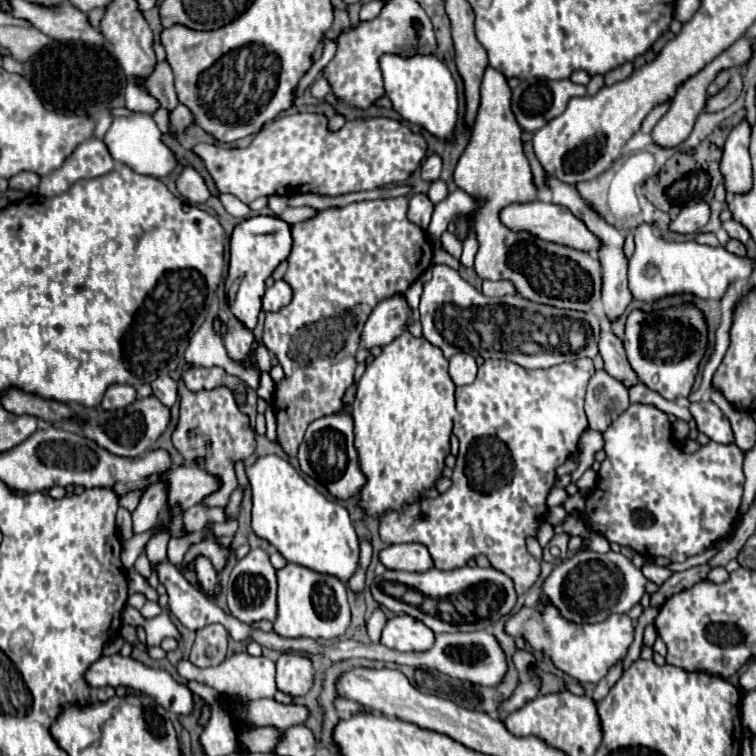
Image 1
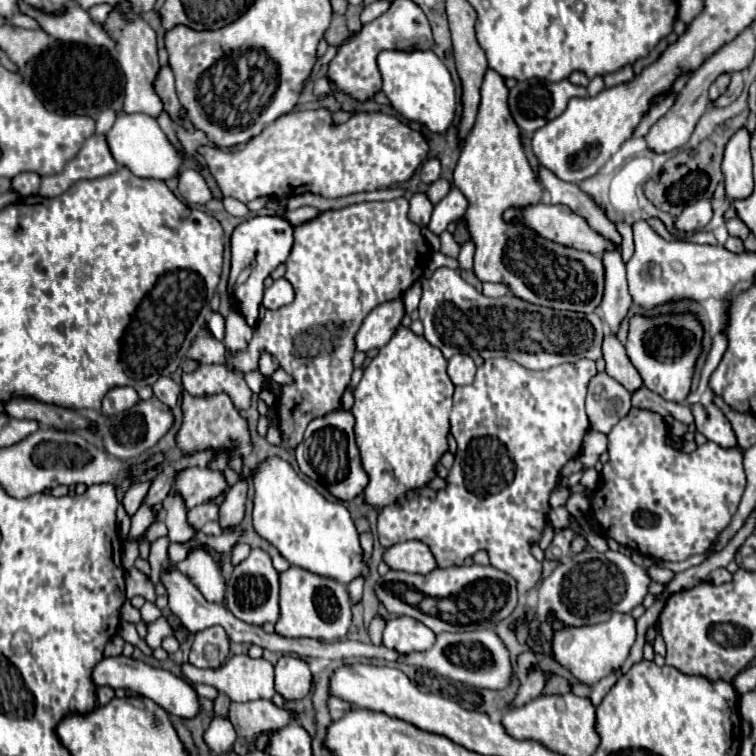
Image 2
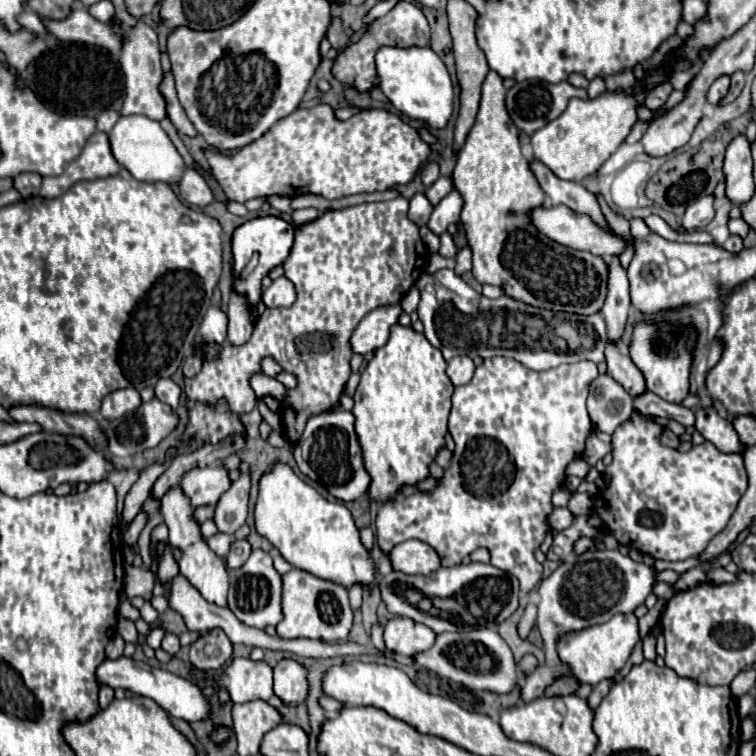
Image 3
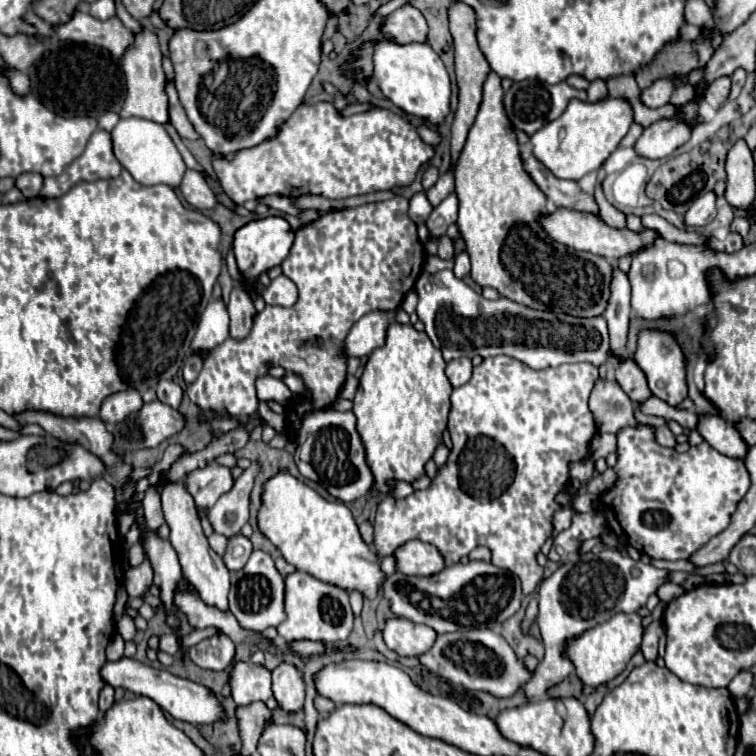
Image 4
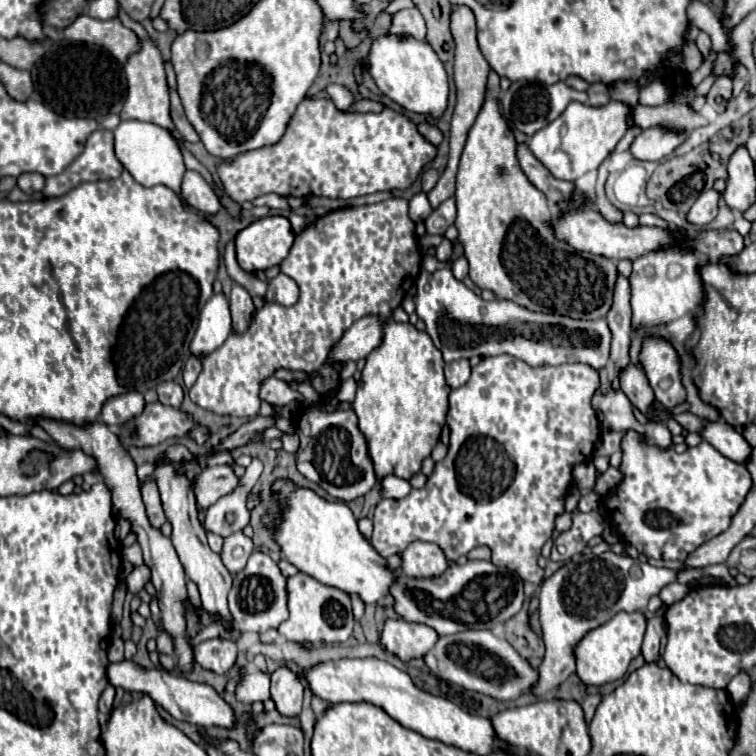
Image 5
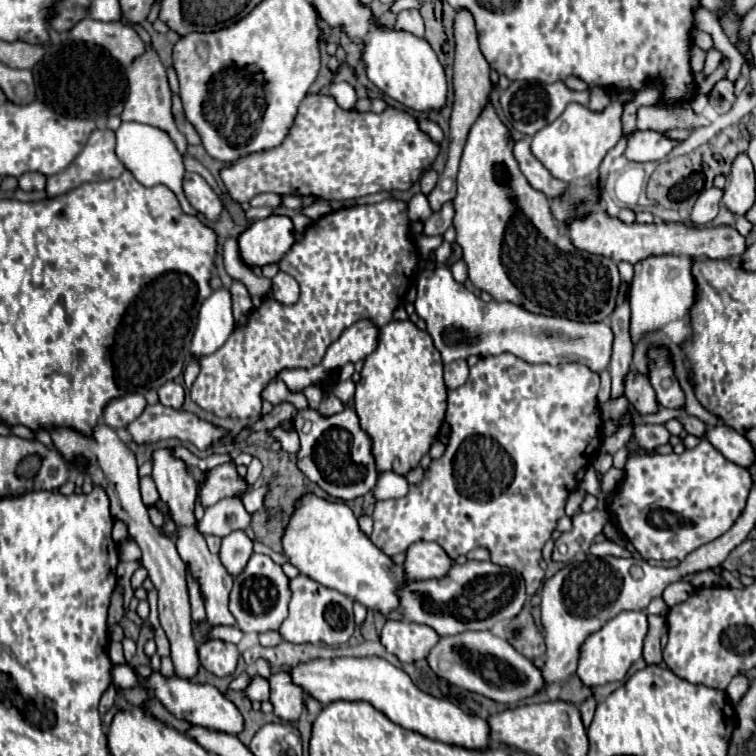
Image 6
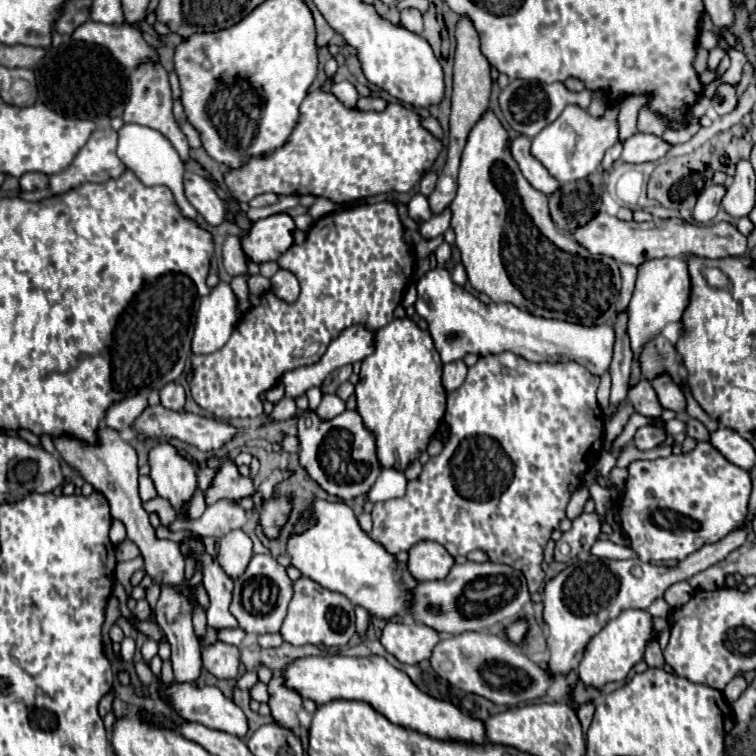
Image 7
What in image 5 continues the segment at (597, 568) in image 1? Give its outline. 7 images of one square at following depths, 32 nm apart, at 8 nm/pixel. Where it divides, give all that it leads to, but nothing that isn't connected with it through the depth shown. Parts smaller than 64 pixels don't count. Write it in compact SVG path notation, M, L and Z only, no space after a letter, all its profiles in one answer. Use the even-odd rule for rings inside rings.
M586 552L580 560L568 560L540 586L540 626L546 644L546 656L538 666L538 680L530 694L546 698L546 694L562 684L576 668L572 648L592 628L608 622L618 612L642 612L650 596L658 594L662 586L676 580L676 572L668 568L654 568L648 562L630 556L604 552L600 556Z

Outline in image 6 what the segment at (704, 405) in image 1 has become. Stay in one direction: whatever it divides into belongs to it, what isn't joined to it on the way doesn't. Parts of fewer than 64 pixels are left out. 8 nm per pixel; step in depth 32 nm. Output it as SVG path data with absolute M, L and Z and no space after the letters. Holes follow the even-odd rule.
M720 422L720 424L712 426L712 428L708 428L704 436L730 462L740 464L744 468L748 468L754 462L754 448L752 448L752 444L746 440L746 436L742 436L734 428L728 428L726 424Z

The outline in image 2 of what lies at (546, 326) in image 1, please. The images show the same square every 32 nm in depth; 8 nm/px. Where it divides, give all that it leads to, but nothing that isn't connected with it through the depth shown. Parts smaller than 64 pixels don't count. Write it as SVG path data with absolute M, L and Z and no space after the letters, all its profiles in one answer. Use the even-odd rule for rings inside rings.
M436 268L430 280L422 280L422 300L418 306L424 324L424 338L442 350L444 358L468 354L488 358L508 358L530 370L548 370L580 358L598 360L604 336L602 322L596 314L566 312L528 304L512 294L488 298L470 286L458 270Z

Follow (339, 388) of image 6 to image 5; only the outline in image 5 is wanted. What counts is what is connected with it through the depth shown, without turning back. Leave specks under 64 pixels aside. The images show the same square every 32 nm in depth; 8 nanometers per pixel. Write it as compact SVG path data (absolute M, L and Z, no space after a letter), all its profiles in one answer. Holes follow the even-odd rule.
M349 378L341 382L340 388L336 390L335 397L339 401L353 402L357 389L357 381L354 378Z

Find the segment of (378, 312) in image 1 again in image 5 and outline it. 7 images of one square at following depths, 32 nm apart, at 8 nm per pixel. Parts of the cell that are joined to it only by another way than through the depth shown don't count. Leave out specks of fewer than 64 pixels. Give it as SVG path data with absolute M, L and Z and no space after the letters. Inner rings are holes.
M364 316L346 330L346 334L338 342L330 358L338 362L362 360L374 348L378 348L382 340L384 340L384 322L380 320L380 316Z

